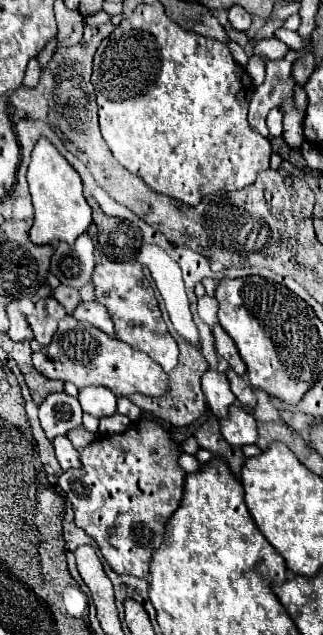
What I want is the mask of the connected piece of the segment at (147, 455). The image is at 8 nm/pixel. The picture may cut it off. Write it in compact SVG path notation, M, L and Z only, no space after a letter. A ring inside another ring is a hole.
M144 420L130 426L126 432L120 432L118 436L106 436L98 442L88 444L80 452L82 466L78 470L66 470L58 478L64 498L74 508L76 526L80 526L90 538L96 540L104 560L112 566L114 572L132 574L138 578L148 576L150 570L148 560L152 552L158 548L158 544L162 542L164 526L182 500L184 470L176 462L180 452L182 448L170 440L168 432L160 424L152 420Z

